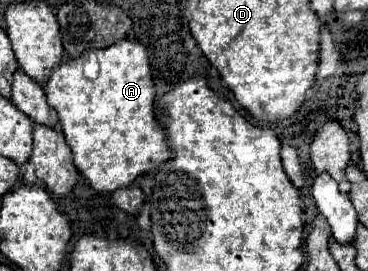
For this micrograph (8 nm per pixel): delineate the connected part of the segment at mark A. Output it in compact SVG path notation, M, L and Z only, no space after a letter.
M120 40L106 50L88 50L76 60L66 60L56 66L44 84L48 104L58 112L62 132L72 148L76 168L88 178L98 192L114 192L128 188L138 176L156 170L162 162L172 158L162 126L156 122L154 96L156 88L150 74L148 54L140 42Z

